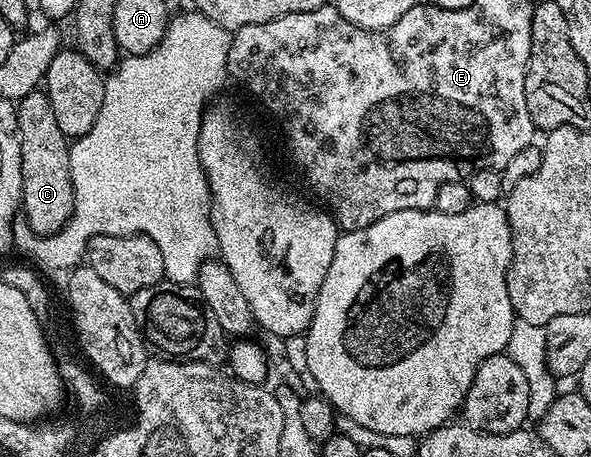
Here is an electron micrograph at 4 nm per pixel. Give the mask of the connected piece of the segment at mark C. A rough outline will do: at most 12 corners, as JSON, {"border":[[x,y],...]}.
{"border":[[45,91],[18,106],[21,213],[37,236],[70,221],[68,137]]}

